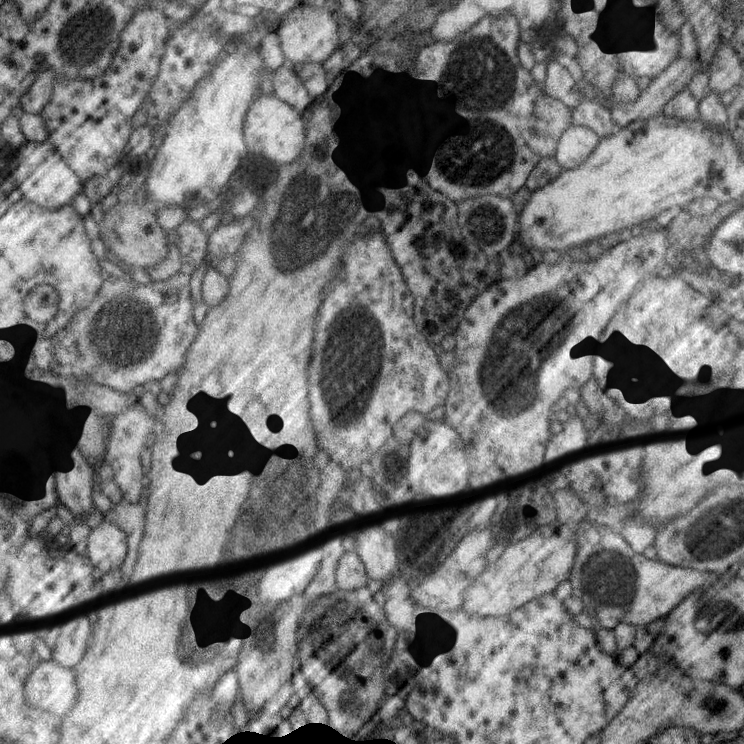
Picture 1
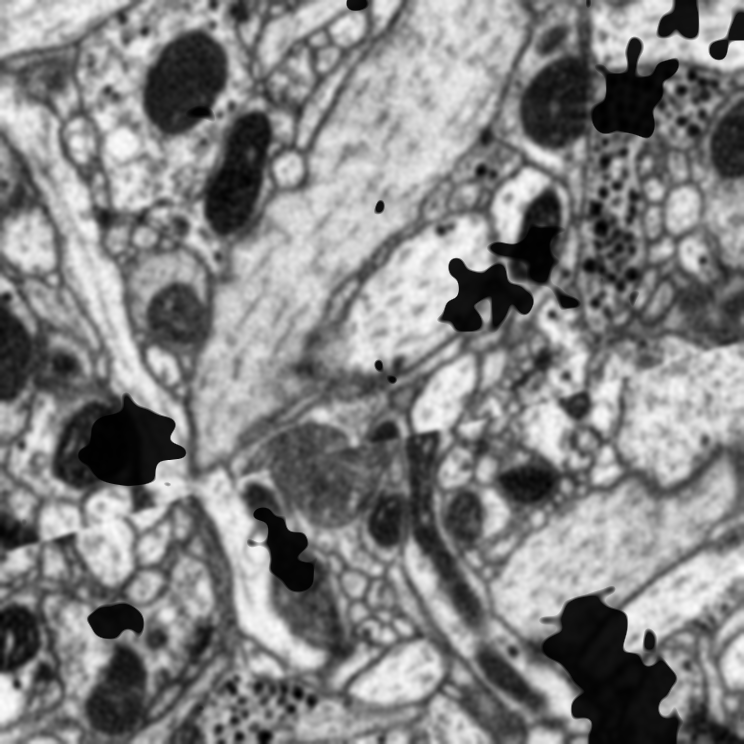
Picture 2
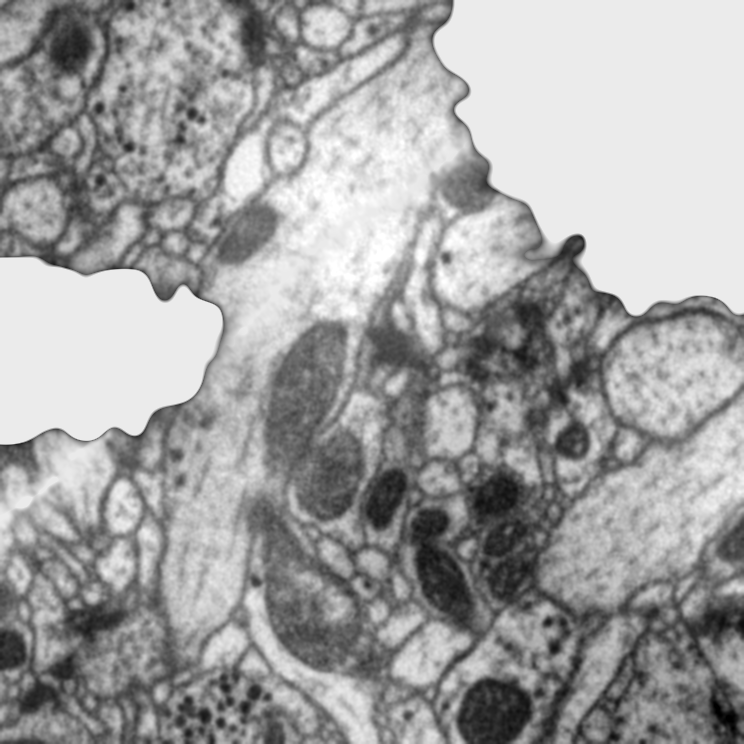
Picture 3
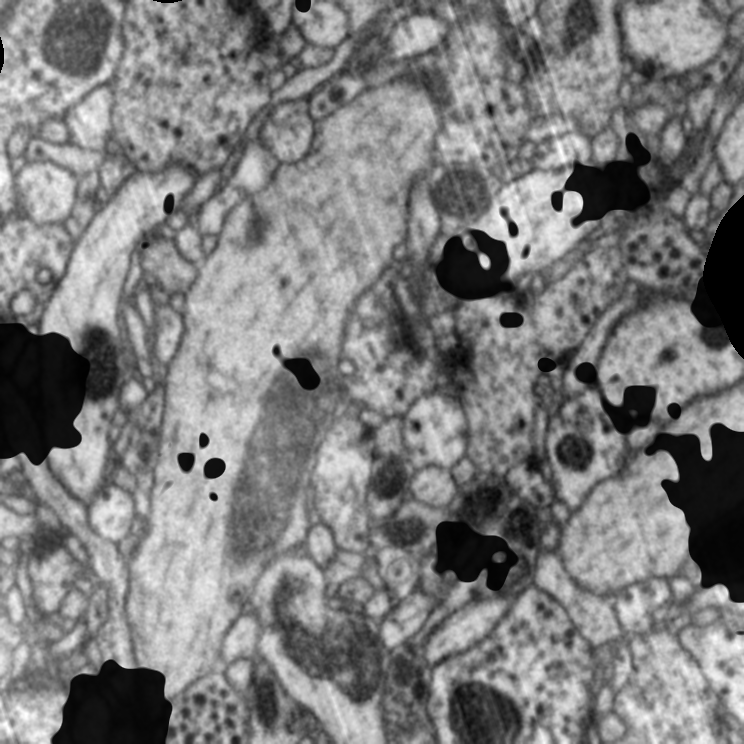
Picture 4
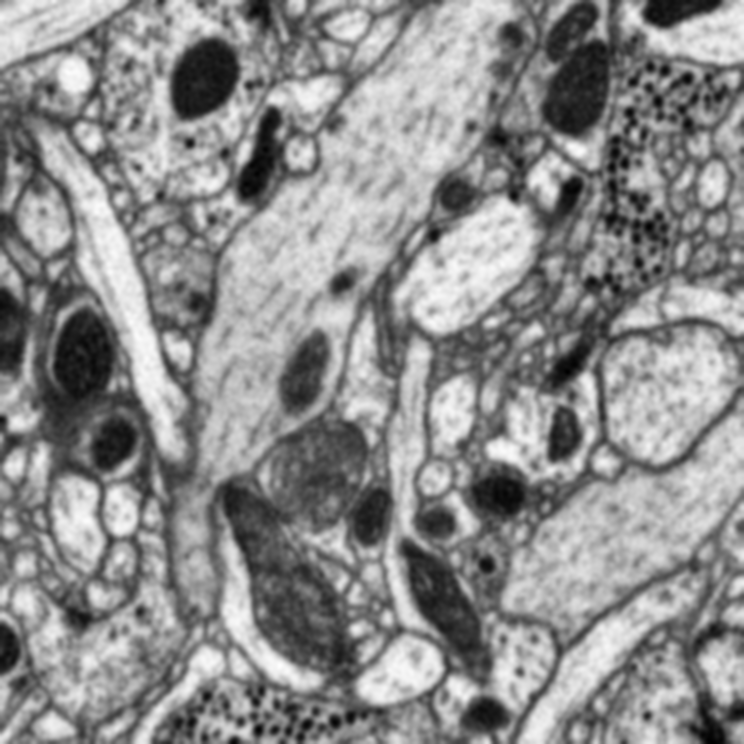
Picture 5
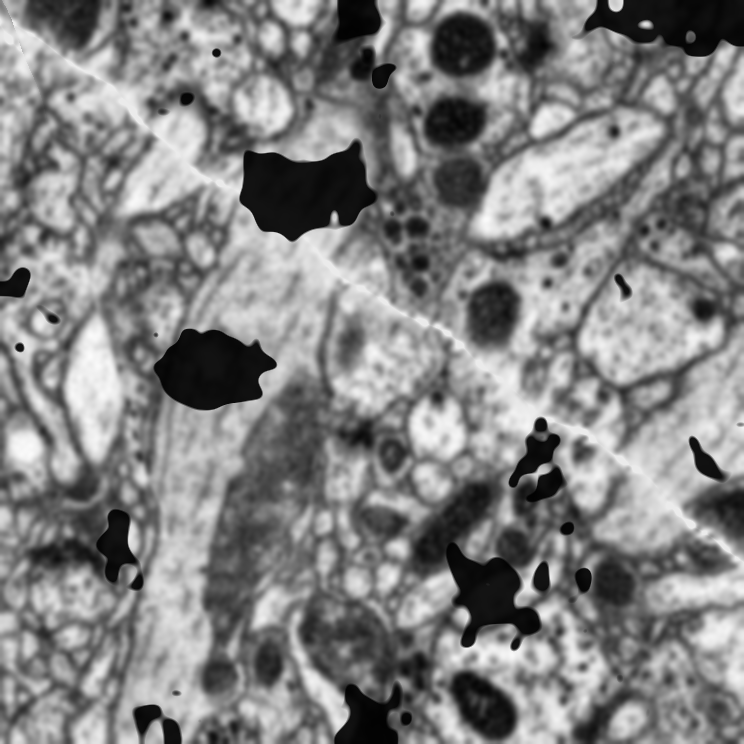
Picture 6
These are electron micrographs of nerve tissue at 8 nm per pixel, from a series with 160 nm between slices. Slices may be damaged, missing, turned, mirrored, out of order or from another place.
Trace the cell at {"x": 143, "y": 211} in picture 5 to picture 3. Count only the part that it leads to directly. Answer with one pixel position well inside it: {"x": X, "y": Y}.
{"x": 173, "y": 214}

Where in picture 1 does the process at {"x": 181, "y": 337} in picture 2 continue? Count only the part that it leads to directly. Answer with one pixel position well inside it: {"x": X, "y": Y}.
{"x": 133, "y": 232}

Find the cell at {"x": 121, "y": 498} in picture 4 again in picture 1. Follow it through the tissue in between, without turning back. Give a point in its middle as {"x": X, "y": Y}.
{"x": 108, "y": 547}

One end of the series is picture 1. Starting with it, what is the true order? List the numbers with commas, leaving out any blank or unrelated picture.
1, 6, 4, 3, 5, 2

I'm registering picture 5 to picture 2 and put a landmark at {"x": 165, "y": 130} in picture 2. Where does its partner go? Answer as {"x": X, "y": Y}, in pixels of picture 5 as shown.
{"x": 184, "y": 124}

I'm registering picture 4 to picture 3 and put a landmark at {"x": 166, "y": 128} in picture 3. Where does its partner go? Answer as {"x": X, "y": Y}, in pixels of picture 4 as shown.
{"x": 173, "y": 123}

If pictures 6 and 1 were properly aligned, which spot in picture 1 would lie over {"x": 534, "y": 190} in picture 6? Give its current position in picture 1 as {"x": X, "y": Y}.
{"x": 550, "y": 221}

